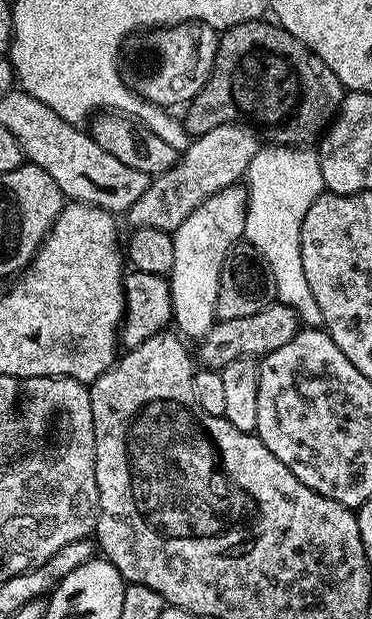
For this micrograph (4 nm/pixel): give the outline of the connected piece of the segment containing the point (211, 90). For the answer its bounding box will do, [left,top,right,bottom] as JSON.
[182,17,346,145]

